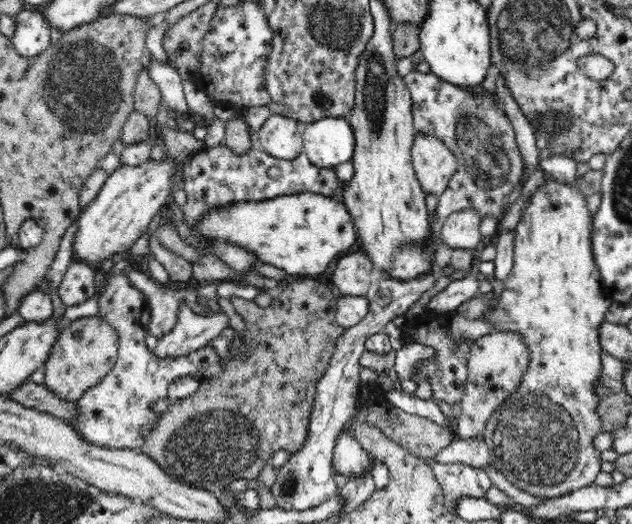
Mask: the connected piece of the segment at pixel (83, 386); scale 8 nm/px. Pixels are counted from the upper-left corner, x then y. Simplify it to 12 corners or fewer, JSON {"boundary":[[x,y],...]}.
{"boundary":[[68,323],[43,384],[76,401],[114,369],[117,331]]}

